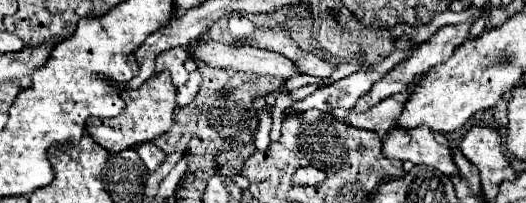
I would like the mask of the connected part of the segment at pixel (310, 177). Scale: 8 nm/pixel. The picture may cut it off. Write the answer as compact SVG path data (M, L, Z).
M303 166L295 172L295 184L303 186L303 184L321 184L323 180L327 180L327 172L313 168L313 166Z

